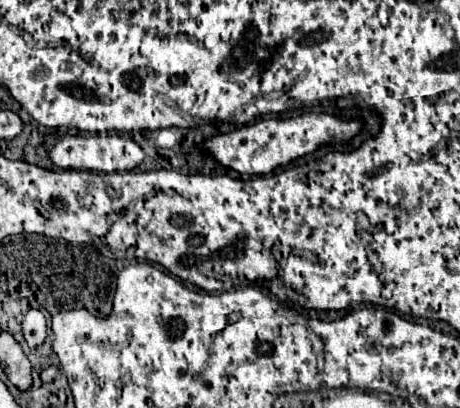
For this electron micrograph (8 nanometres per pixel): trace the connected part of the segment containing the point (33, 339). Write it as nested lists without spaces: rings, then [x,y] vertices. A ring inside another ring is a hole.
[[[32,308],[24,314],[24,322],[22,322],[22,332],[24,332],[24,338],[28,342],[28,346],[34,350],[38,346],[42,346],[44,338],[46,338],[46,318],[40,310]]]

